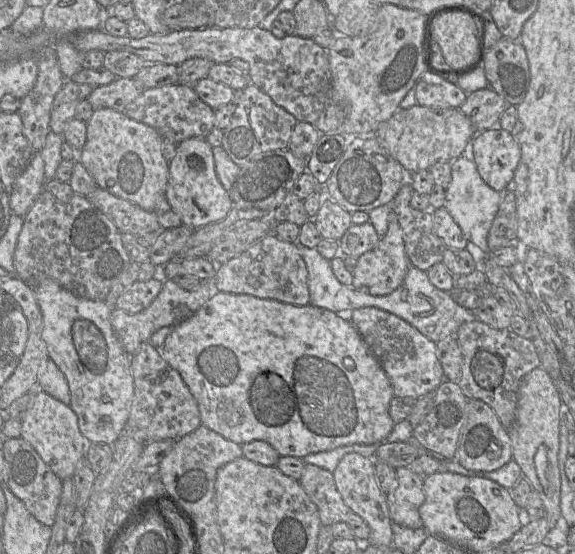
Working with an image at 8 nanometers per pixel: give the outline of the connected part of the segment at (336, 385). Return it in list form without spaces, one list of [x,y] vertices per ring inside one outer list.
[[[219,291],[193,315],[175,324],[158,349],[169,365],[180,373],[195,398],[201,424],[239,445],[253,440],[262,440],[269,443],[280,456],[293,456],[302,459],[309,454],[329,451],[350,444],[380,444],[387,438],[395,424],[389,415],[389,405],[394,397],[390,380],[378,360],[367,348],[349,317],[340,316],[310,303],[299,306],[274,299],[258,298],[249,294]]]

